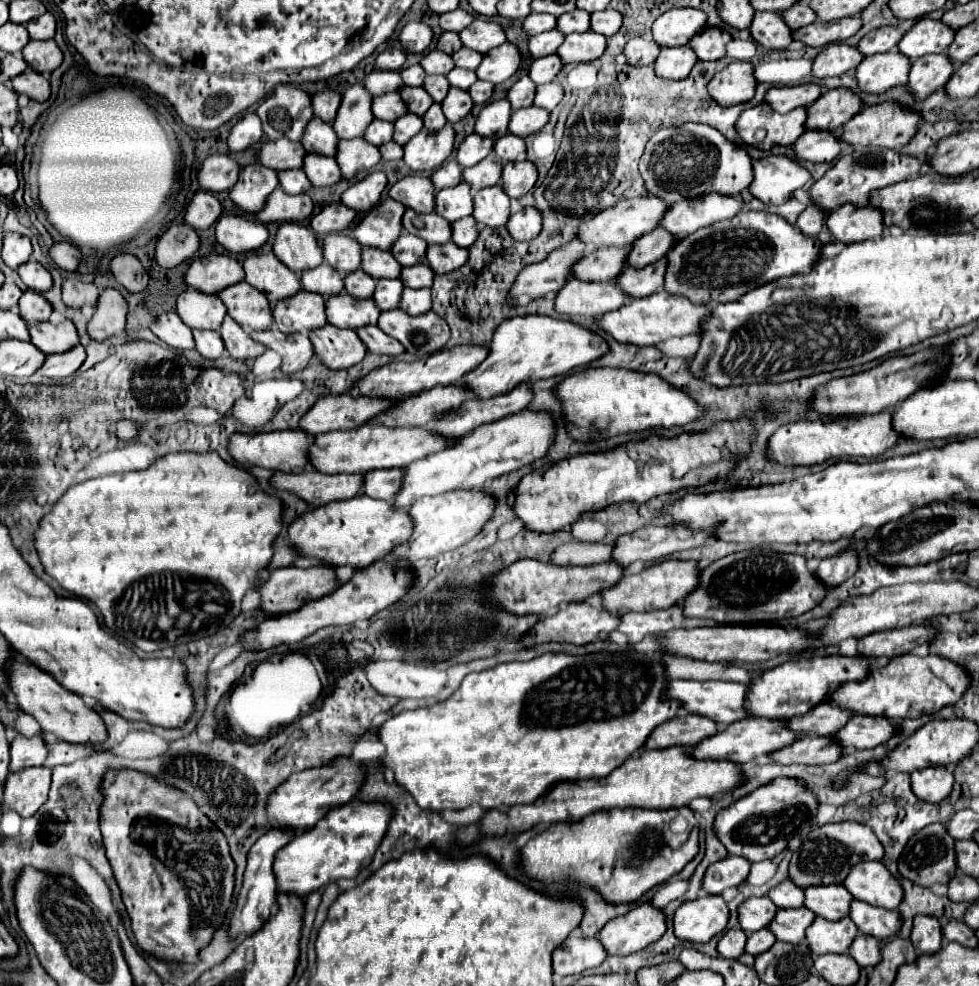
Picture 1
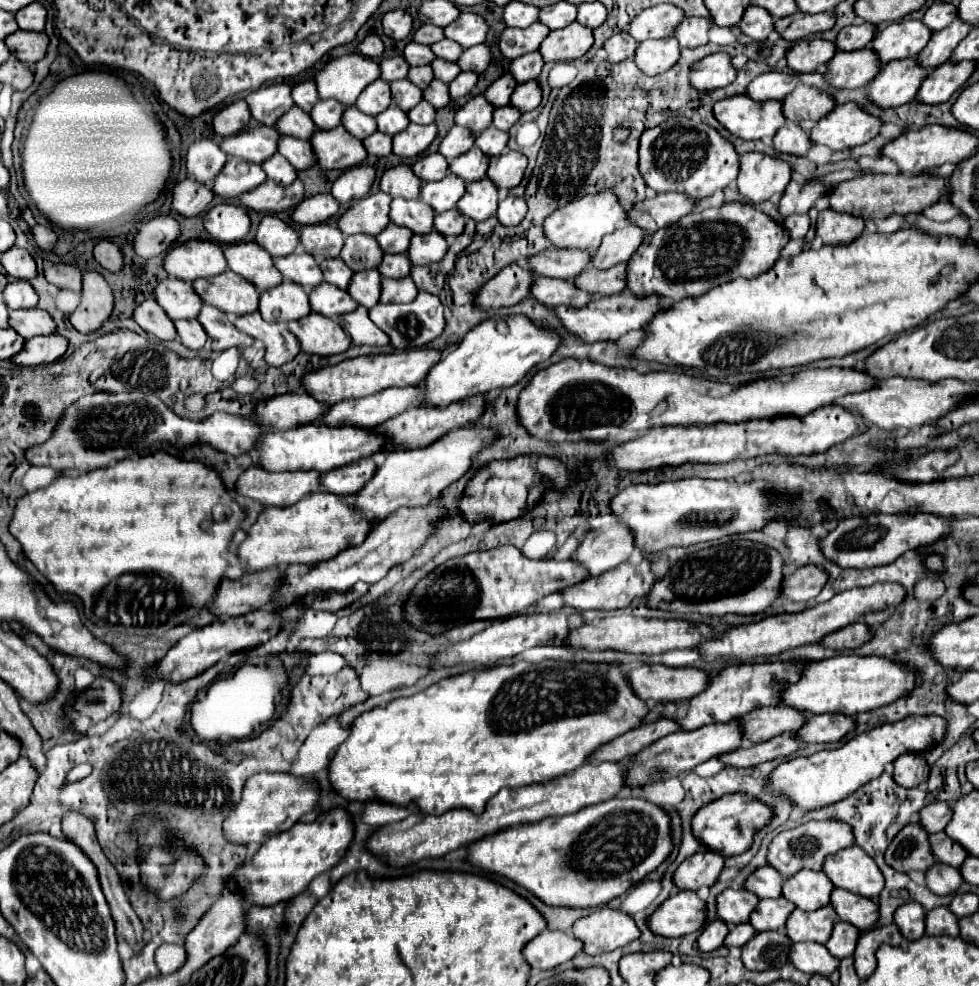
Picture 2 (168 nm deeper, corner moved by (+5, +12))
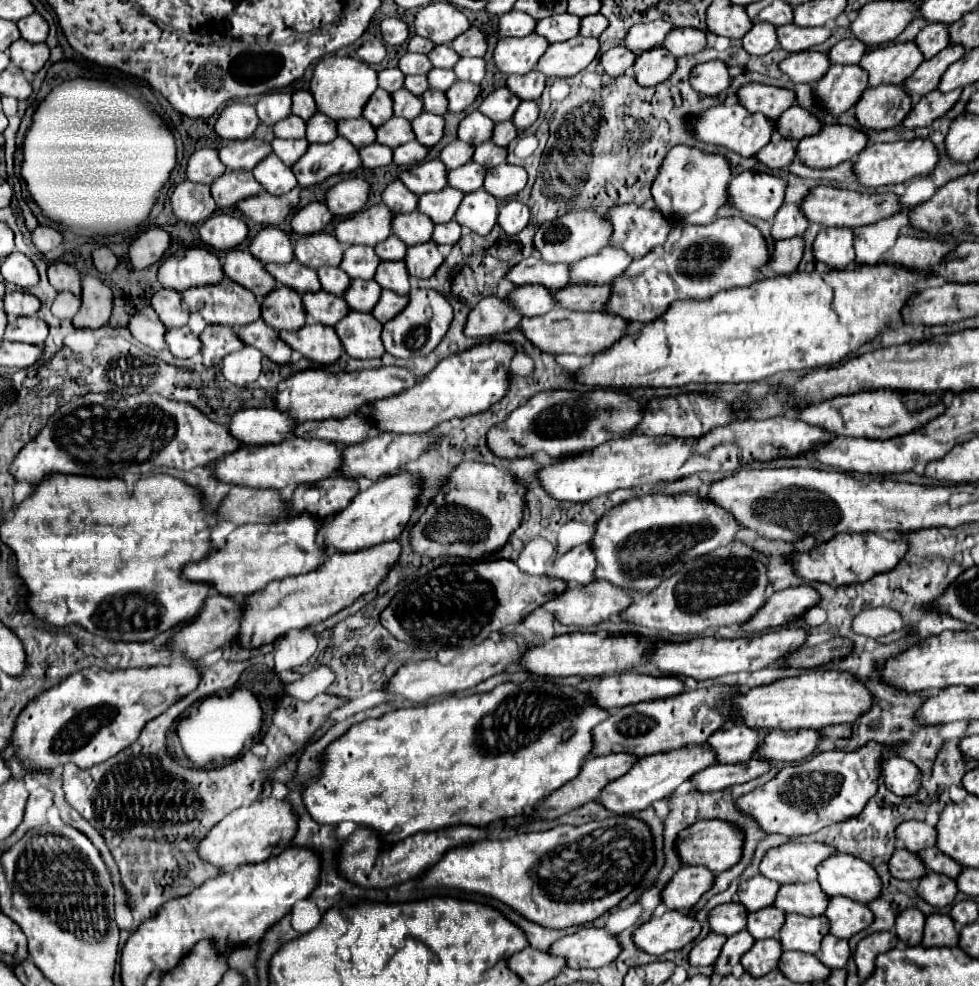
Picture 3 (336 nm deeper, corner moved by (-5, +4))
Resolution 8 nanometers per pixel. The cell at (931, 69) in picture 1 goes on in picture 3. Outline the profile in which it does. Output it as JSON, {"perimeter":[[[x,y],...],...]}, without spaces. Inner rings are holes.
{"perimeter":[[[880,85],[878,89],[866,89],[856,103],[856,121],[862,129],[892,129],[902,123],[912,107],[912,99],[902,87]]]}

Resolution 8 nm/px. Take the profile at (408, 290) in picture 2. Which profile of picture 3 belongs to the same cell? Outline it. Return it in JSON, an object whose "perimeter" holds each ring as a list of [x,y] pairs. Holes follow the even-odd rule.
{"perimeter":[[[382,291],[378,305],[370,311],[382,325],[386,321],[390,321],[390,317],[396,317],[404,307],[408,305],[408,297],[406,295],[396,295],[390,291]]]}

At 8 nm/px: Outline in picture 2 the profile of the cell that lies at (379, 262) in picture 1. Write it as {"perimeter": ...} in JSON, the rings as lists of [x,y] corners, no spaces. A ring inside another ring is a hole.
{"perimeter":[[[360,233],[356,237],[346,237],[340,257],[346,261],[350,269],[364,271],[364,269],[374,269],[376,265],[380,265],[380,257],[384,257],[384,251],[380,249],[374,237]]]}

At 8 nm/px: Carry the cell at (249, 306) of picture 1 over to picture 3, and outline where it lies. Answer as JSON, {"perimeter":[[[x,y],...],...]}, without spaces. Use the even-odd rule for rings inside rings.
{"perimeter":[[[222,279],[216,285],[204,285],[204,287],[194,287],[182,293],[182,301],[188,307],[190,313],[200,313],[202,319],[206,321],[206,325],[228,325],[228,327],[242,327],[246,323],[252,323],[256,319],[260,319],[260,303],[256,301],[256,297],[236,285],[230,279]]]}

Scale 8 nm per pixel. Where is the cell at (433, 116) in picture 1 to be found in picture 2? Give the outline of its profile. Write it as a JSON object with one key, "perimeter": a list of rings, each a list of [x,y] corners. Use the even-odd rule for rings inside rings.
{"perimeter":[[[420,101],[420,105],[416,105],[414,109],[408,111],[408,117],[412,123],[420,123],[420,125],[428,125],[434,123],[436,119],[436,109],[432,105],[428,105],[428,101]]]}

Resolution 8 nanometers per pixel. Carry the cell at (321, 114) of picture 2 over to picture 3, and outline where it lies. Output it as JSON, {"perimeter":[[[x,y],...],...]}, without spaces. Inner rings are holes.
{"perimeter":[[[314,113],[306,121],[306,139],[308,143],[328,143],[338,135],[336,123],[330,117],[322,117],[322,113]]]}

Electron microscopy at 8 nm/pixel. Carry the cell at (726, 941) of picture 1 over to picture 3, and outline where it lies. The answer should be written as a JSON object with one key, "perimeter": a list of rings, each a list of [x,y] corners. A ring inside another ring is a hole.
{"perimeter":[[[708,933],[706,939],[698,941],[690,955],[688,955],[688,963],[692,967],[700,967],[700,965],[714,965],[714,961],[718,959],[720,955],[720,949],[724,945],[726,937],[724,935],[716,935],[716,933]]]}

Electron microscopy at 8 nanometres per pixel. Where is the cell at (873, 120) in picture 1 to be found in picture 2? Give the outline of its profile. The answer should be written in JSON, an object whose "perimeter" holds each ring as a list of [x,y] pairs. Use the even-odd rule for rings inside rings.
{"perimeter":[[[858,103],[836,105],[818,125],[810,131],[810,139],[816,145],[826,145],[832,151],[842,151],[844,147],[856,147],[880,133],[884,123],[866,113]]]}

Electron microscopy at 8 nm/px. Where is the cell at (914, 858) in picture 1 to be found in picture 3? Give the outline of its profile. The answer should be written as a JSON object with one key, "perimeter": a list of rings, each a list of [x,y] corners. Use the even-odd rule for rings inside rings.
{"perimeter":[[[896,849],[896,853],[890,857],[888,869],[890,869],[890,875],[900,881],[914,881],[914,879],[904,879],[904,877],[920,879],[926,873],[922,861],[918,861],[918,855],[908,853],[906,849]]]}

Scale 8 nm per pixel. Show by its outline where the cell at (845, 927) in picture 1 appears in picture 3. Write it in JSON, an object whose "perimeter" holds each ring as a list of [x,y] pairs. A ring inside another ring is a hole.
{"perimeter":[[[790,913],[786,915],[786,921],[782,925],[780,945],[782,949],[794,949],[794,951],[818,955],[820,941],[828,933],[828,929],[830,929],[830,923],[824,915],[802,917],[802,915]]]}

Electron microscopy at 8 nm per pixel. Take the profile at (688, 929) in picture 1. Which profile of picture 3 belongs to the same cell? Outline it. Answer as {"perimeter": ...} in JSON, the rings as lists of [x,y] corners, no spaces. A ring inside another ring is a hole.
{"perimeter":[[[666,911],[660,917],[652,917],[642,923],[634,933],[634,945],[650,955],[662,955],[666,951],[678,951],[692,943],[700,933],[700,925],[694,917],[678,911]]]}

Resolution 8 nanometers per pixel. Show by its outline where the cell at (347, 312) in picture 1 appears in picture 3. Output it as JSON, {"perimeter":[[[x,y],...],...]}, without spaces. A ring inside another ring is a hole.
{"perimeter":[[[322,289],[318,293],[304,293],[302,295],[302,303],[304,303],[306,313],[316,323],[330,325],[330,327],[334,327],[350,311],[350,307],[346,305],[344,297],[326,293]]]}

